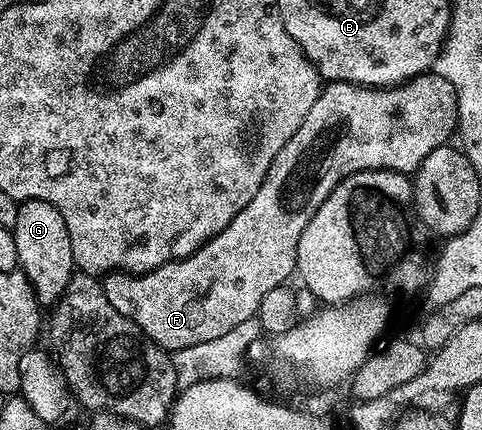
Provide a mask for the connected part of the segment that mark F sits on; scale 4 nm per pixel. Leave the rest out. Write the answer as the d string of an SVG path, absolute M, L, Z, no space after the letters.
M435 72L420 74L400 86L374 88L350 82L331 82L307 112L307 120L299 124L299 132L283 144L283 152L275 156L259 192L251 196L251 204L211 240L186 258L163 264L146 274L109 272L101 287L111 308L119 316L127 316L157 346L174 352L226 335L234 327L256 315L260 301L276 286L285 286L297 269L299 236L315 216L319 204L343 181L364 170L393 170L396 174L412 175L435 152L454 137L457 128L457 93L443 76Z

